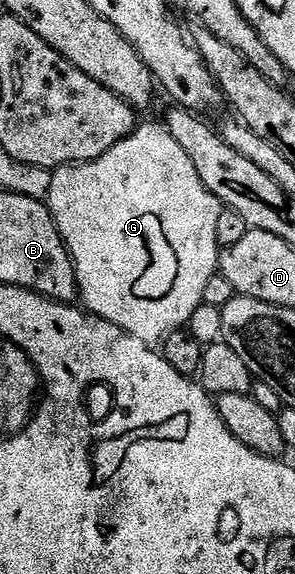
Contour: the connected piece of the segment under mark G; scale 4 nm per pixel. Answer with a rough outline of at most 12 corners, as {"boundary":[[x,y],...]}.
{"boundary":[[162,124],[54,170],[78,300],[155,347],[225,206]]}

